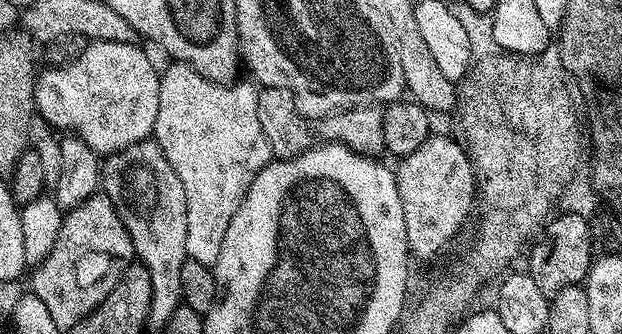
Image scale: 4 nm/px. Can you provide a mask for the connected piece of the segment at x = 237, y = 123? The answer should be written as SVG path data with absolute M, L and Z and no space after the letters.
M174 61L169 65L160 75L160 109L152 138L160 145L164 157L168 157L168 165L176 169L180 185L184 185L188 205L187 256L213 268L216 257L220 257L220 245L224 245L224 233L228 233L228 221L236 217L236 209L240 209L252 181L271 162L270 146L264 129L260 129L260 117L256 117L258 91L253 82L214 83L193 71L187 63Z

